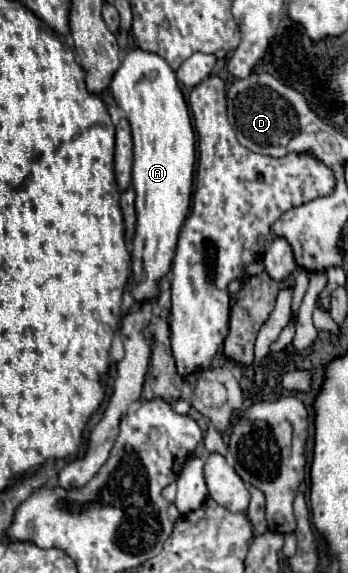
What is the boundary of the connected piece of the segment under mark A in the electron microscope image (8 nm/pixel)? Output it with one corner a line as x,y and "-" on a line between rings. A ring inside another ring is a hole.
130,48
116,70
112,82
110,82
112,96
116,104
126,112
126,118
132,128
134,138
134,168
132,168
132,186
136,190
136,238
134,238
134,250
132,250
132,270
134,270
134,300
154,300
160,294
160,280
170,270
174,248
178,240
180,226
188,214
190,208
190,196
192,196
194,182
194,162
196,162
196,138
192,120
188,114
186,100
182,96
182,90
178,86
174,70
166,64
164,58
160,58
154,52
146,52
140,48
-
156,72
154,78
150,74

